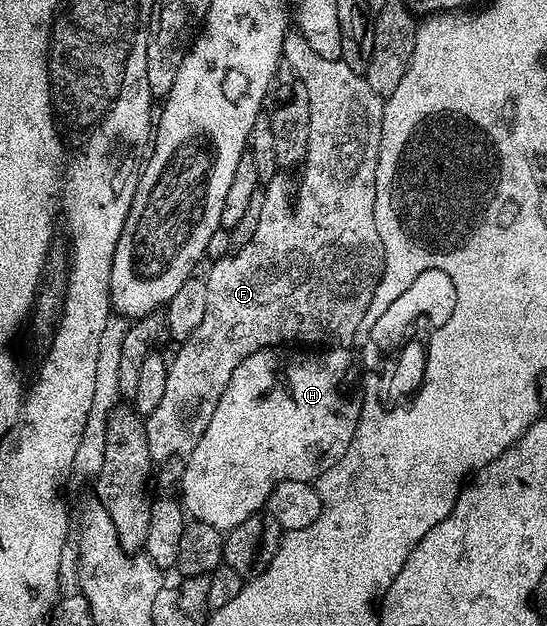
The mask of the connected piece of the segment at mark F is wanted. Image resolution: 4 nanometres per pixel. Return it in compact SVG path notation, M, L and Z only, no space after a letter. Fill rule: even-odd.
M301 33L287 34L286 38L282 40L282 59L284 60L285 66L289 68L294 76L296 76L296 78L300 81L304 81L304 89L308 89L308 149L306 150L305 159L303 159L300 164L302 180L299 181L298 188L296 188L294 191L293 185L290 184L284 176L282 176L285 174L275 174L274 178L265 184L264 205L263 209L261 210L260 221L257 222L256 231L254 234L252 234L251 239L242 246L239 246L233 253L225 255L223 259L213 260L213 262L209 264L210 272L205 272L204 275L206 280L206 288L208 289L208 305L204 312L204 318L200 320L200 326L196 328L196 333L192 333L192 337L185 339L184 342L182 342L182 344L177 348L178 352L175 353L174 359L172 355L172 358L169 360L168 382L166 388L164 388L164 397L161 399L160 405L156 405L156 409L152 409L152 413L148 416L145 416L144 419L146 424L146 436L148 437L148 453L150 454L151 460L158 465L166 463L166 461L169 459L177 459L179 457L189 456L190 450L198 444L200 437L204 437L204 429L208 429L208 421L212 421L212 413L216 413L216 405L220 405L220 397L224 397L224 389L228 389L228 381L232 381L232 373L236 369L236 365L240 365L240 361L244 361L244 357L252 357L252 353L256 353L257 351L278 349L283 345L306 345L302 343L318 343L314 345L317 345L322 349L329 349L331 347L346 347L347 345L350 345L350 342L352 342L354 338L357 340L360 332L362 331L364 313L368 313L368 305L372 305L372 297L376 293L376 285L382 276L382 270L384 269L384 245L380 241L380 233L376 233L376 213L374 210L376 209L376 169L378 168L378 158L380 157L380 137L382 136L382 108L384 106L383 96L372 93L372 89L368 85L366 76L357 75L357 73L355 73L346 63L342 62L341 59L320 57L320 53L316 53L316 49L312 49L312 45L308 45L308 41L301 35Z

